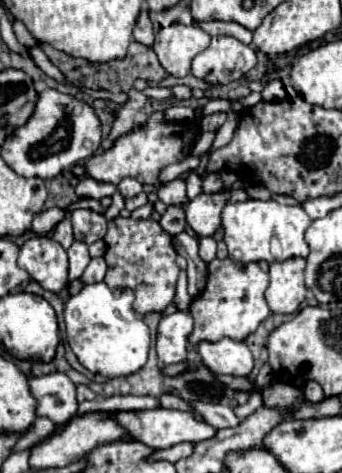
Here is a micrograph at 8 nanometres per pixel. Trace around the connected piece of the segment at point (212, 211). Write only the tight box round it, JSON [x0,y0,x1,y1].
[186,190,250,236]

